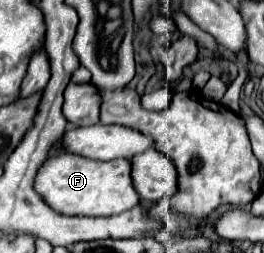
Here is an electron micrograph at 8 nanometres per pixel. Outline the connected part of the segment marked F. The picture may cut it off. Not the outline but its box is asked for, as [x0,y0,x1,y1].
[35,153,141,215]

